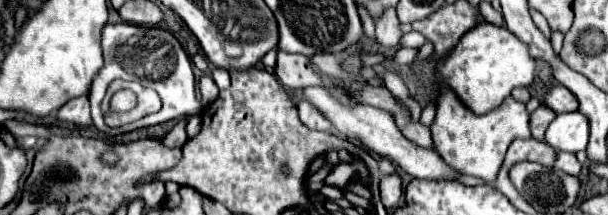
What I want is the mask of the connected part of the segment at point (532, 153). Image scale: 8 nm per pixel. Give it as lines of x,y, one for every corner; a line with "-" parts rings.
534,138
528,140
514,140
506,152
506,158
502,162
502,168
498,172
498,178
494,182
494,188
498,188
502,194
506,194
506,184
512,184
508,178
508,172
514,164
518,162
550,162
550,166
554,164
556,158
556,150
550,148
544,142
538,142

